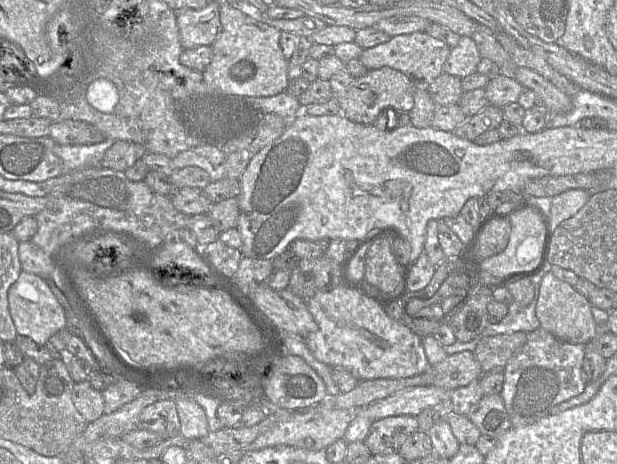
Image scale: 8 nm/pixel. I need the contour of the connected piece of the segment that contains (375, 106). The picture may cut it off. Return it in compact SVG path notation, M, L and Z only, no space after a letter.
M384 66L384 67L380 68L380 69L370 70L364 76L361 76L359 78L354 78L354 80L351 83L351 85L344 92L342 92L341 94L337 94L334 98L336 98L337 102L339 103L341 113L345 117L347 117L349 120L351 120L353 122L357 122L357 123L372 124L373 125L373 123L377 119L379 113L381 111L387 109L387 108L397 109L397 110L400 110L402 112L410 111L413 108L413 106L414 106L414 93L415 93L416 85L425 85L425 84L417 84L413 80L408 78L405 74L400 72L399 70Z

